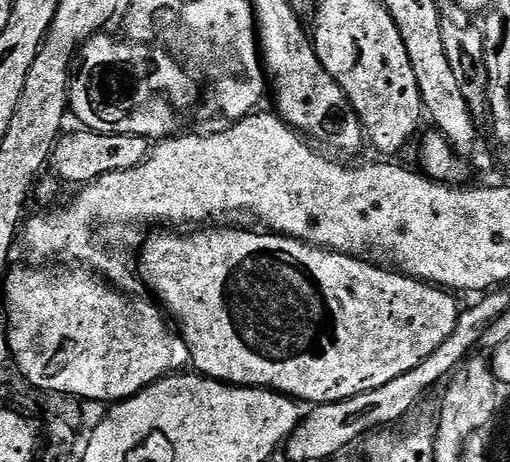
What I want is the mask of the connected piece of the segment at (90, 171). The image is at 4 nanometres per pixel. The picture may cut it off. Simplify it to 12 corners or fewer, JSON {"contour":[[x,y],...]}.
{"contour":[[76,129],[52,146],[60,182],[139,166],[148,138]]}

